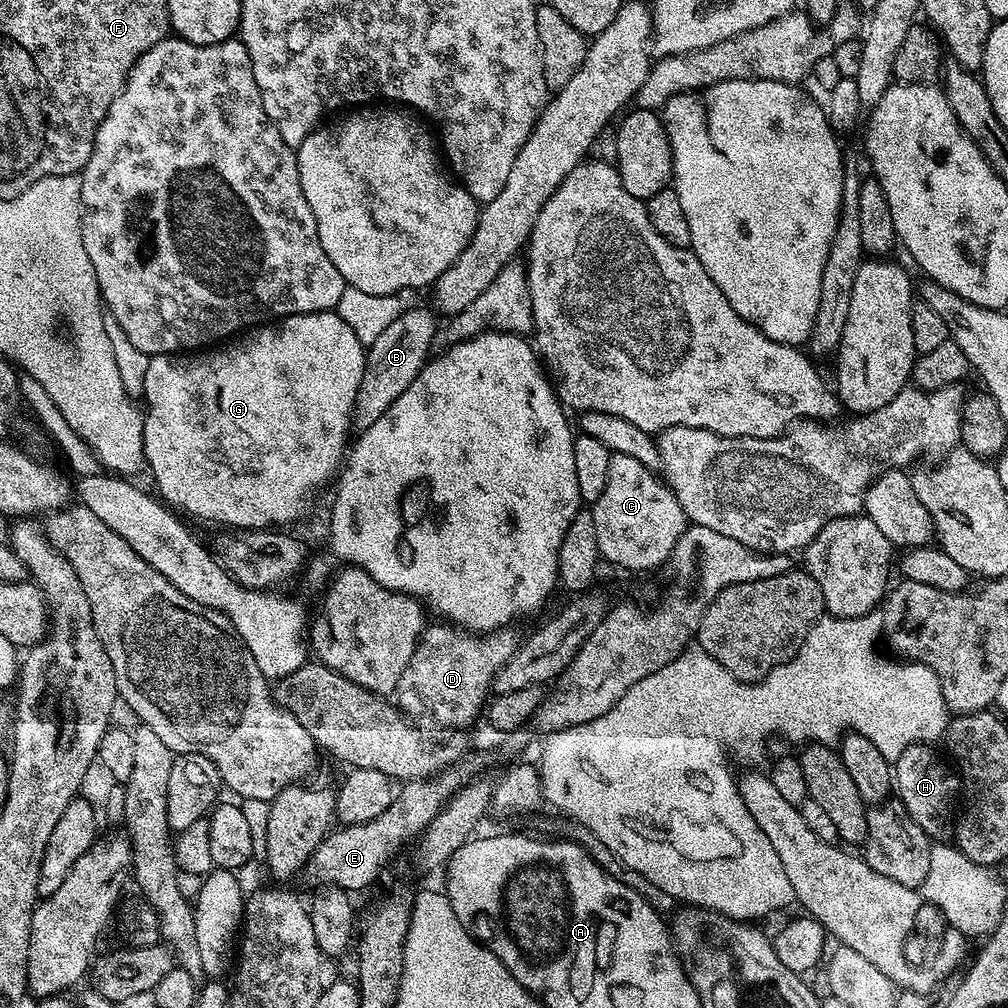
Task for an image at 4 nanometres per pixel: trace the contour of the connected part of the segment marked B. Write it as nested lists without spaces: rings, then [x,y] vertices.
[[[431,307],[428,308],[401,311],[400,316],[390,322],[390,327],[379,338],[374,338],[372,344],[367,345],[362,386],[358,390],[356,406],[352,411],[352,428],[357,433],[374,426],[374,422],[378,422],[378,418],[382,418],[382,414],[386,414],[386,410],[394,406],[395,400],[405,392],[406,386],[410,386],[410,382],[418,378],[418,374],[428,363],[432,340],[434,344],[438,336],[437,313]]]

